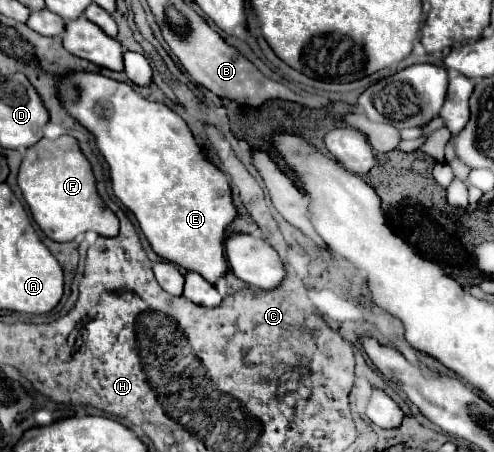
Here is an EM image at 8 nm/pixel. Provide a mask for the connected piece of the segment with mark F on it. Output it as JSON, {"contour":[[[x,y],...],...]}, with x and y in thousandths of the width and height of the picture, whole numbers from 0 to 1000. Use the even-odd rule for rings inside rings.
{"contour":[[[123,301],[115,310],[87,305],[63,323],[51,336],[38,372],[38,416],[75,500],[111,535],[144,535],[156,518],[176,509],[188,509],[204,522],[241,518],[241,487],[221,460],[209,456],[192,416],[184,363],[164,341],[148,301]]]}

